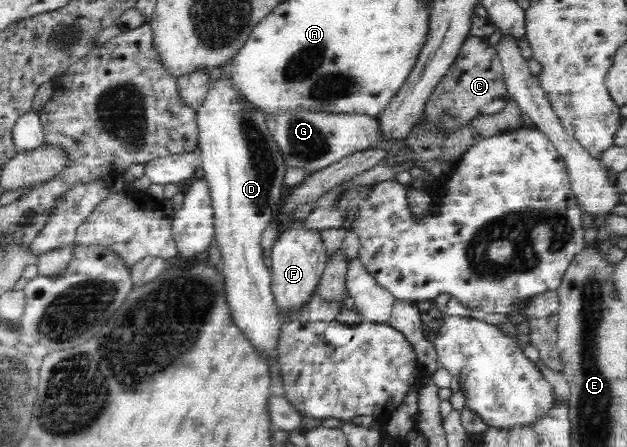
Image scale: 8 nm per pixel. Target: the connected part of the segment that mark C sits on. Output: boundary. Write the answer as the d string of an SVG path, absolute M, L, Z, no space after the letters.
M467 36L463 40L463 44L459 46L457 58L455 62L447 68L447 72L443 78L439 80L439 84L433 88L431 96L425 102L425 108L421 112L421 118L415 122L413 128L407 134L406 148L393 158L388 158L393 162L425 162L425 160L433 160L439 158L442 153L442 146L445 139L456 130L467 126L477 117L494 115L501 112L511 101L511 96L504 81L504 69L496 49L496 45L490 45L487 37Z

